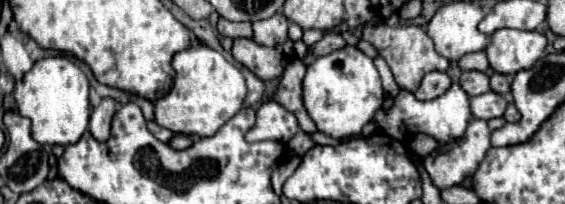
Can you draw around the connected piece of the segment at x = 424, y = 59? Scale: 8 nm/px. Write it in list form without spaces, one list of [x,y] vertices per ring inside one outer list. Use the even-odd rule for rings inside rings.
[[[367,24],[365,30],[363,30],[363,40],[371,42],[379,56],[385,58],[385,62],[389,64],[393,76],[395,76],[395,82],[399,84],[401,90],[409,90],[409,92],[415,92],[421,84],[421,78],[427,74],[427,72],[433,72],[433,70],[447,70],[449,66],[449,60],[445,60],[443,56],[439,56],[433,48],[433,40],[427,36],[427,32],[421,28],[421,26],[399,26],[399,28],[393,28],[389,24]]]

